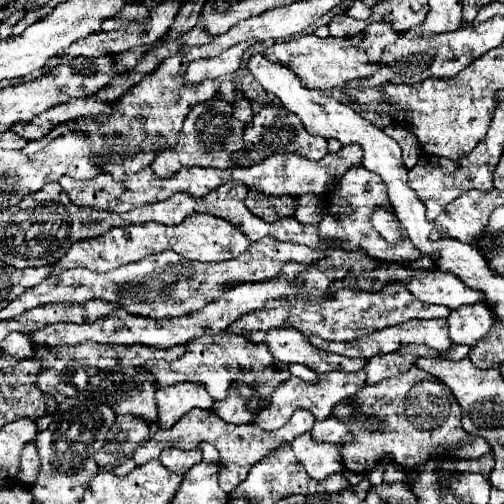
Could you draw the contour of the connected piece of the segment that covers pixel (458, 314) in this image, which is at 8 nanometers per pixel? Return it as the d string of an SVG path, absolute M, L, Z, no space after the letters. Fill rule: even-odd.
M483 302L461 306L459 310L451 310L447 324L449 324L449 338L453 344L467 344L473 346L477 340L487 336L495 322L491 308Z

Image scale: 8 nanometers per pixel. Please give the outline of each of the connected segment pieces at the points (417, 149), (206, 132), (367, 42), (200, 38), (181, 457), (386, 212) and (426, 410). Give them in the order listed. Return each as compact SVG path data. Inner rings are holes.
M393 122L387 124L387 126L383 126L383 130L385 130L387 136L391 136L391 138L401 146L405 168L407 168L407 170L413 168L413 166L417 164L419 154L421 154L421 146L419 146L419 142L415 140L415 136L413 136L409 130L405 130L403 126L393 124Z
M211 98L203 104L197 104L185 118L179 132L179 142L169 150L159 150L151 164L153 172L159 178L169 178L181 166L213 166L213 168L231 168L235 166L231 154L243 148L243 128L245 124L233 118L233 106L227 100Z
M382 20L370 24L361 34L357 34L351 40L353 40L355 46L365 48L365 52L369 56L369 62L379 62L385 48L395 42L399 34L400 32L393 30L389 22Z
M199 24L191 32L187 32L187 36L183 36L183 44L205 44L207 40L213 40L213 36L207 36L207 32L199 28Z
M165 448L161 452L161 464L169 470L169 472L187 472L187 468L191 468L193 464L201 462L201 450L193 448L193 450L181 450L181 448Z
M377 206L377 208L373 210L373 214L371 214L371 224L373 224L373 228L375 228L389 244L399 244L399 242L403 240L397 214L395 214L395 210L393 210L391 206L389 206L389 208Z
M415 366L405 374L387 378L377 384L369 384L361 392L361 396L353 396L347 400L351 408L351 420L347 420L345 424L350 431L353 424L353 440L339 444L343 466L349 472L369 474L385 456L391 456L403 468L421 466L431 458L433 452L437 452L437 446L447 448L449 454L459 458L481 458L483 454L491 452L489 442L479 436L471 440L469 452L461 452L457 448L467 438L467 432L461 428L463 412L459 402L443 382ZM363 422L379 422L385 424L385 428L364 429L360 425Z

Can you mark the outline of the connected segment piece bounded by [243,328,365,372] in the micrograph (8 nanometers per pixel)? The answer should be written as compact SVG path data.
M271 328L265 332L243 332L243 336L251 342L263 342L269 346L273 358L289 364L299 362L309 366L315 372L329 372L329 370L347 370L355 372L363 368L365 360L347 358L339 354L331 354L325 350L315 348L305 334L295 328Z

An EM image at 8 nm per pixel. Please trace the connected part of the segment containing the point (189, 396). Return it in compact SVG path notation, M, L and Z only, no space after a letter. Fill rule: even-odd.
M179 382L159 388L159 424L161 428L171 428L191 408L211 408L213 402L207 388L199 382Z

